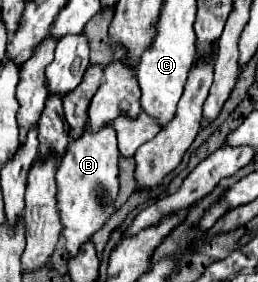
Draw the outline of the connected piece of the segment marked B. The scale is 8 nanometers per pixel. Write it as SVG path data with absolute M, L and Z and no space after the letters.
M104 124L98 132L86 128L78 138L70 138L70 144L60 160L58 168L58 202L60 218L66 236L66 250L70 256L114 214L114 198L118 194L118 144L112 124Z

